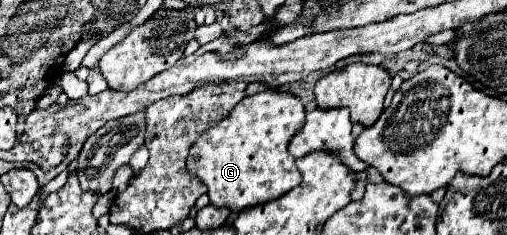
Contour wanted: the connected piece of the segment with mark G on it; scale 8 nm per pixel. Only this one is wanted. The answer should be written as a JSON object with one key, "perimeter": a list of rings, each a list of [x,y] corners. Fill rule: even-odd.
{"perimeter":[[[269,88],[265,92],[245,96],[243,102],[239,102],[239,106],[225,120],[207,130],[207,134],[203,134],[199,142],[195,142],[187,158],[187,170],[209,188],[207,194],[211,198],[211,204],[217,208],[225,206],[233,212],[241,212],[245,208],[271,202],[301,184],[301,174],[287,146],[289,140],[303,128],[303,124],[305,124],[305,108],[301,100],[289,92],[277,92]]]}

